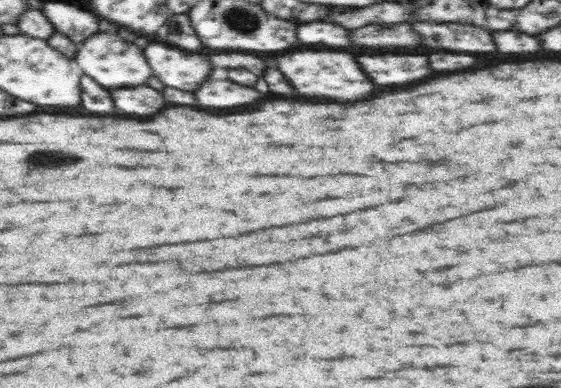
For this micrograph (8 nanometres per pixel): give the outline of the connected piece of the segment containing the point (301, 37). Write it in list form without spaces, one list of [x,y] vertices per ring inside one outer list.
[[[308,21],[298,25],[296,39],[306,45],[322,45],[322,47],[336,47],[336,49],[350,45],[346,39],[346,31],[326,21]]]

